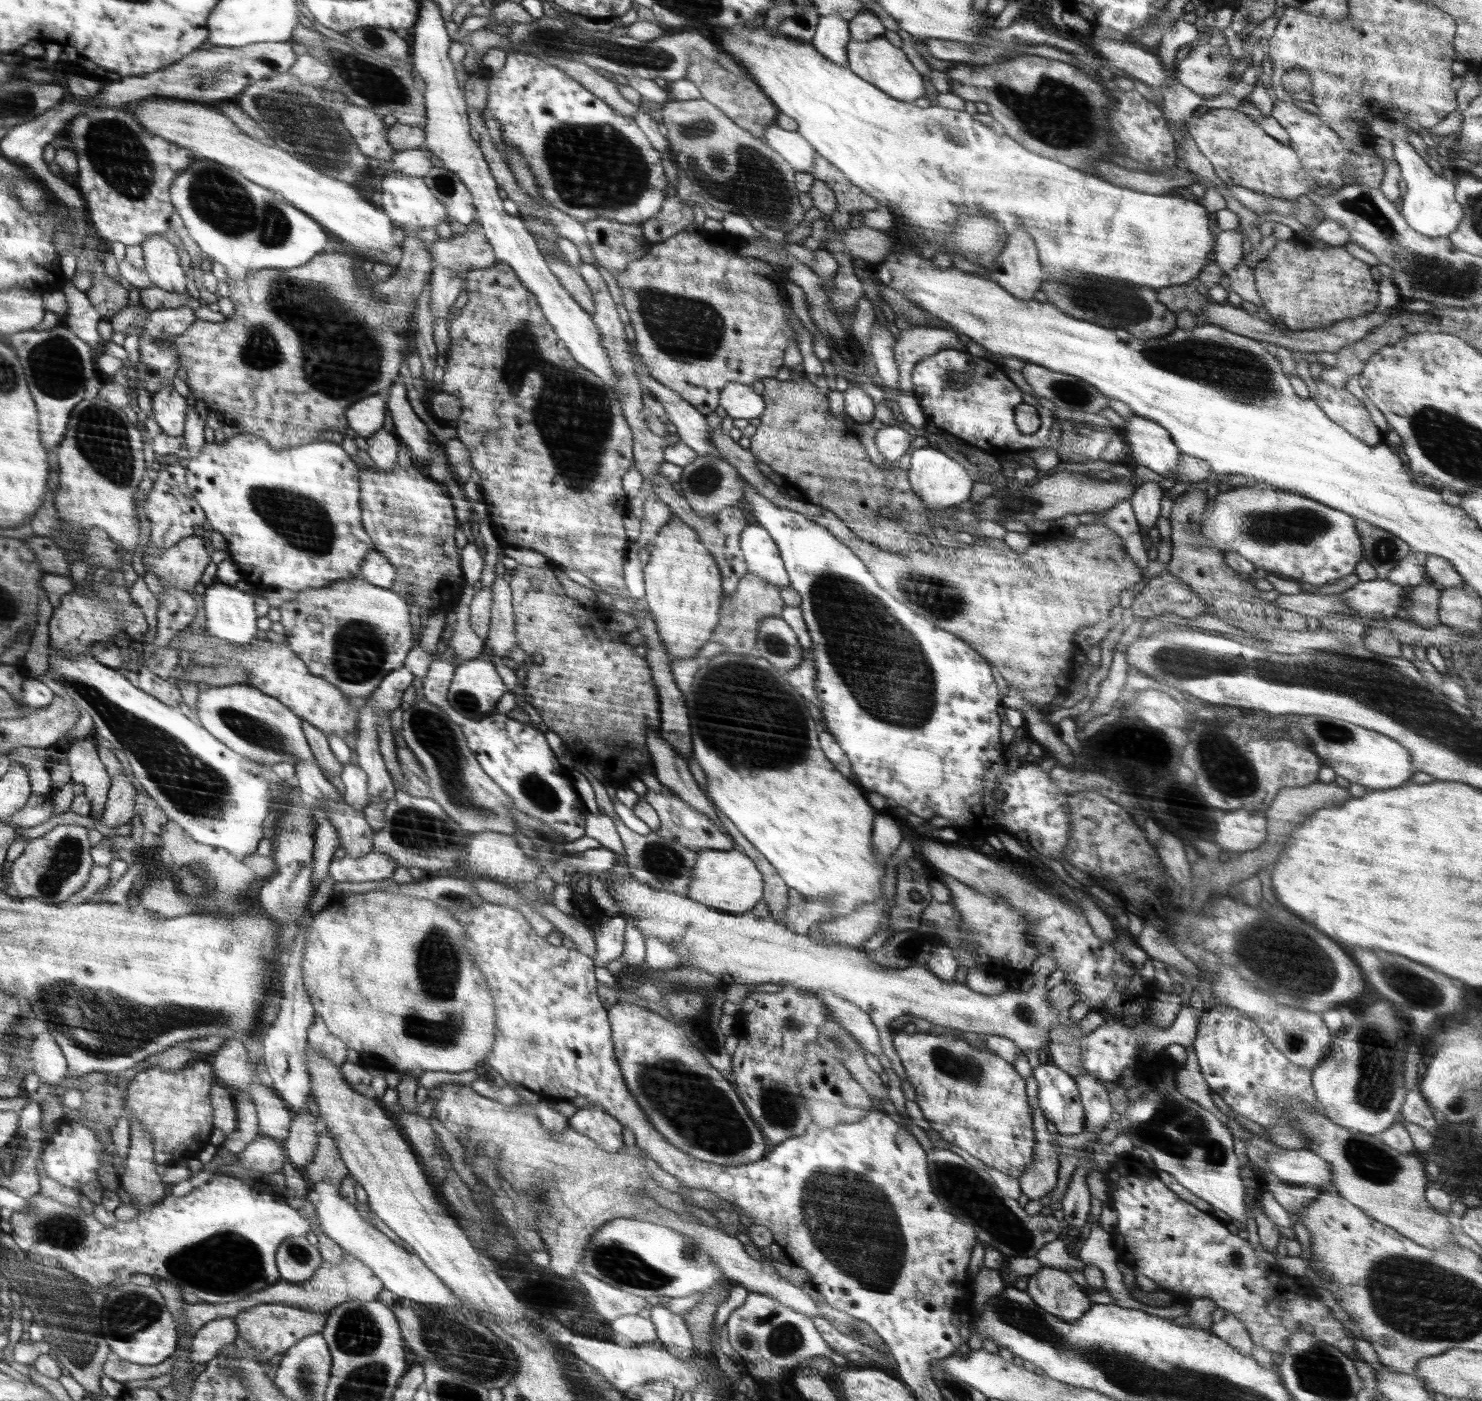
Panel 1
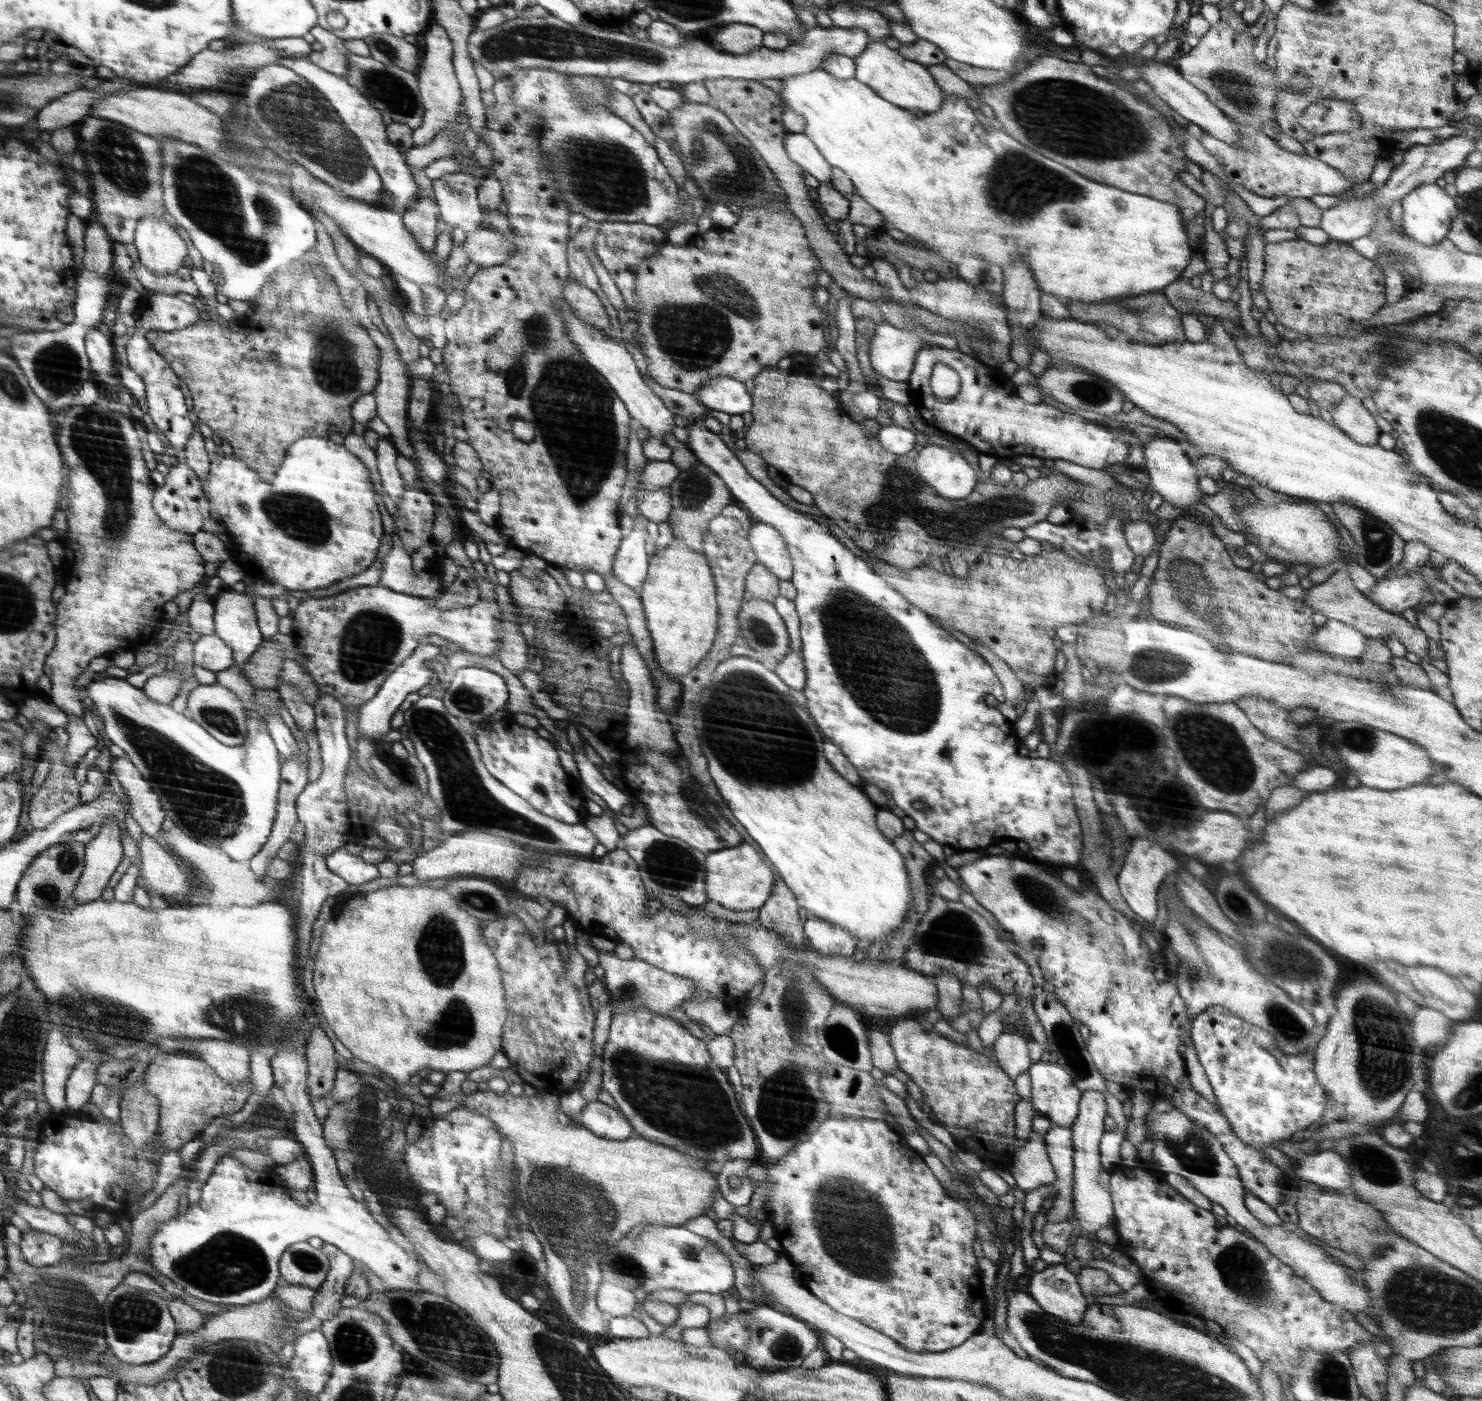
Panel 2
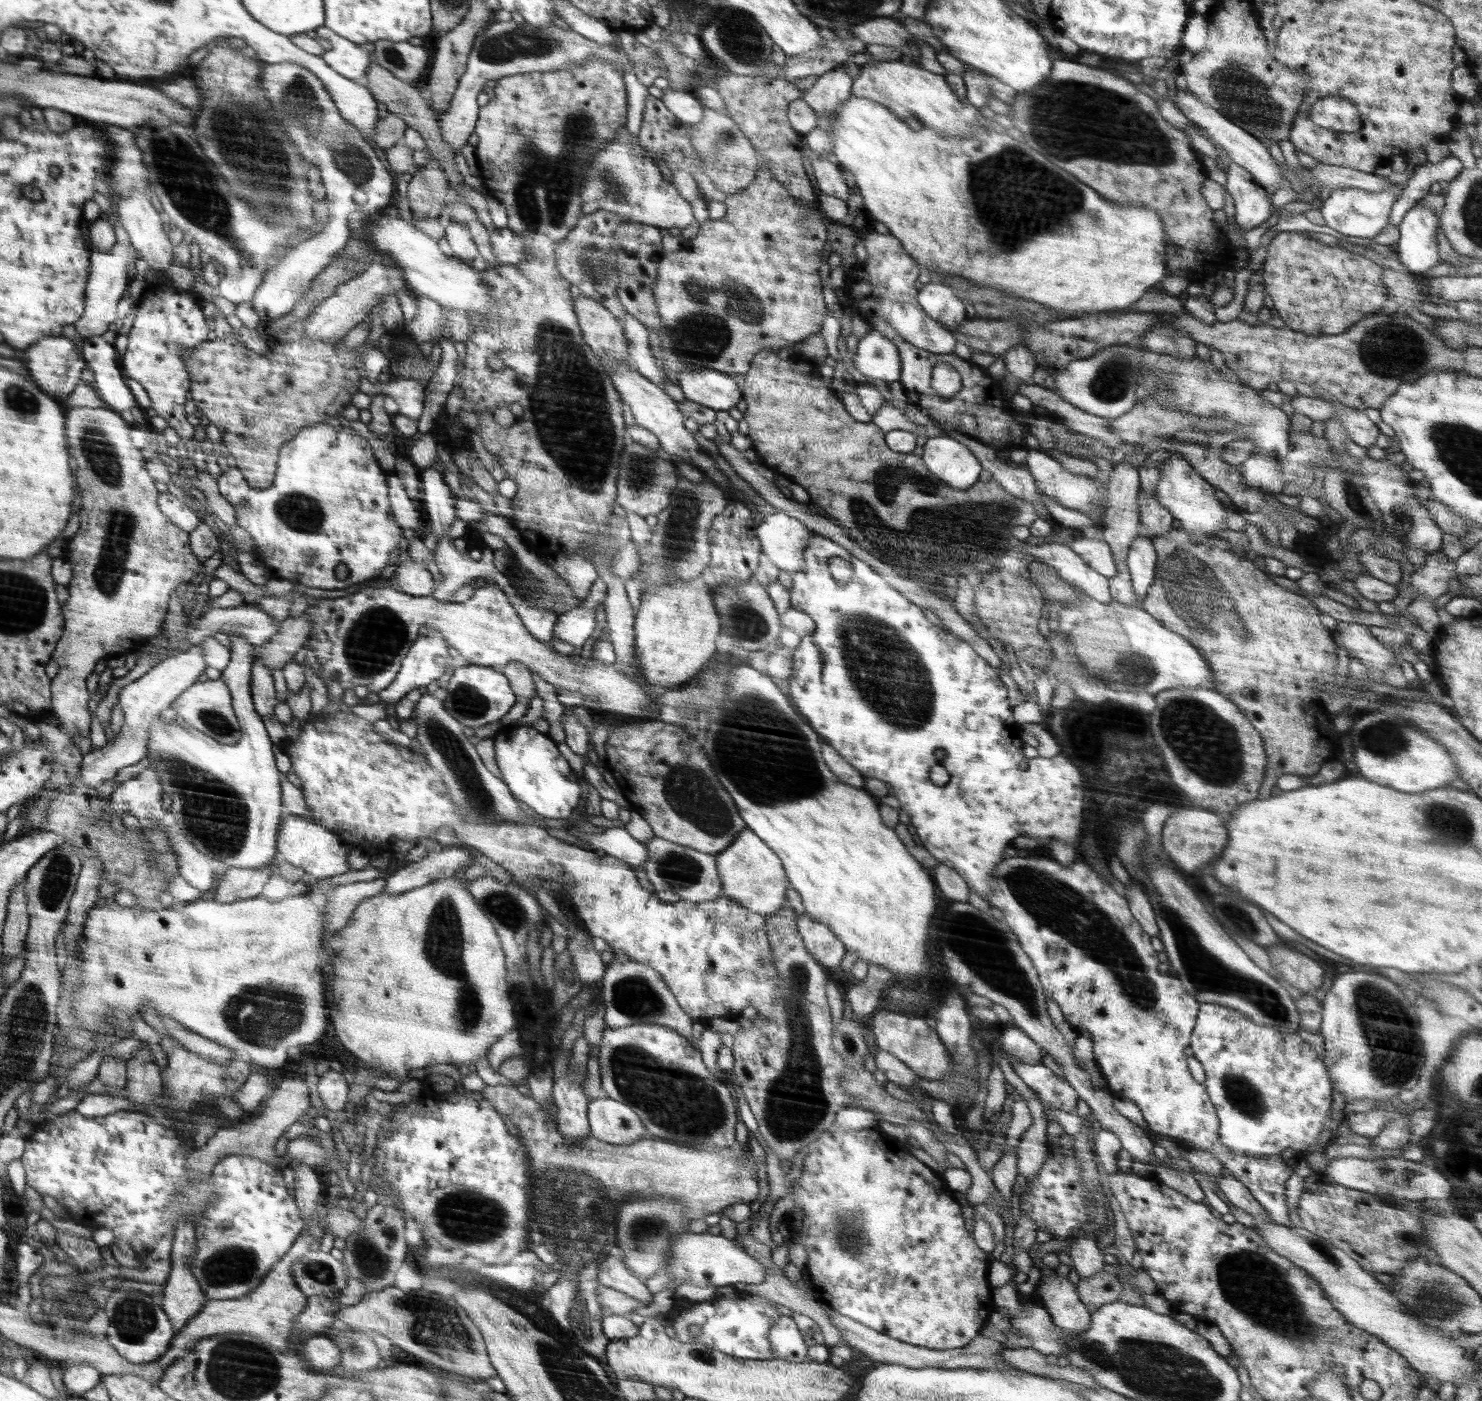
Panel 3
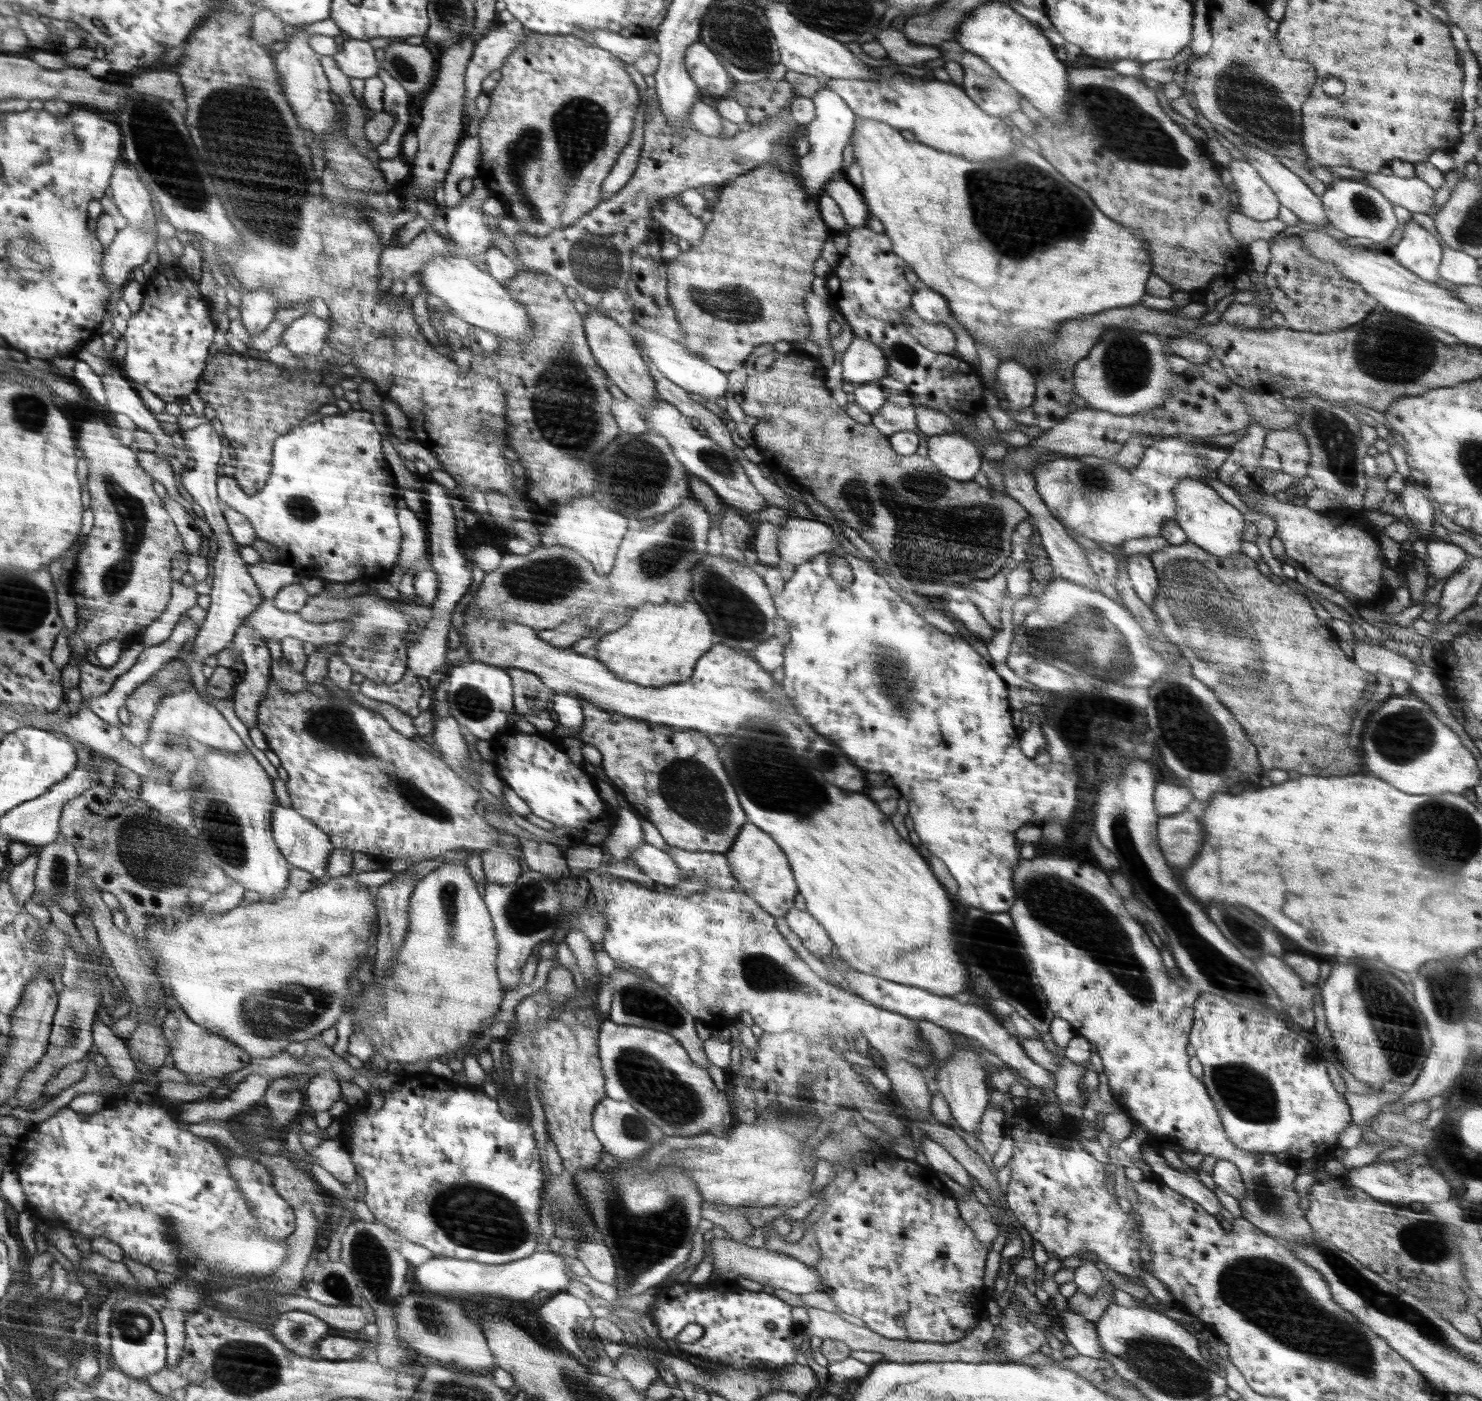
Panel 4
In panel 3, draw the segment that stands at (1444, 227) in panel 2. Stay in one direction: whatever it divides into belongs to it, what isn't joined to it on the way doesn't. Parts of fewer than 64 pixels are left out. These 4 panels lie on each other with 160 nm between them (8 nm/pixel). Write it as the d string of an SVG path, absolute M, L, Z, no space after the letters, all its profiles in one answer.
M1416 203L1398 225L1399 241L1393 246L1410 272L1427 272L1440 264L1436 230L1439 218L1432 208Z

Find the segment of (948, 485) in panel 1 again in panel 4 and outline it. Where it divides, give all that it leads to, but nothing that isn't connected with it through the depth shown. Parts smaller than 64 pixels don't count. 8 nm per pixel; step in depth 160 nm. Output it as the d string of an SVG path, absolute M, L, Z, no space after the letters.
M953 433L927 438L927 457L951 479L972 481L980 470L983 457L975 442Z

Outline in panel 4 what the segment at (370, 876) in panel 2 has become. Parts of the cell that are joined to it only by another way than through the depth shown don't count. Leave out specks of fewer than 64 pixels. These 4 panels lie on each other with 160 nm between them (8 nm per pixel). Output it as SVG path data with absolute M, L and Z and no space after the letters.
M280 804L274 809L272 823L274 841L278 849L284 854L286 861L288 861L292 867L302 868L318 879L324 877L328 857L330 857L330 853L335 849L332 848L330 838L328 838L323 830L313 822L306 820L299 812L296 812L296 810L288 810Z

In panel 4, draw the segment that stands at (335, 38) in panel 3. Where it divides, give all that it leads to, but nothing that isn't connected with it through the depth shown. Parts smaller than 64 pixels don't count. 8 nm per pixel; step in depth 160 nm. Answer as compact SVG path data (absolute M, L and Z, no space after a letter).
M341 40L341 49L333 55L335 65L350 78L377 76L382 63L375 57L375 50L366 40Z

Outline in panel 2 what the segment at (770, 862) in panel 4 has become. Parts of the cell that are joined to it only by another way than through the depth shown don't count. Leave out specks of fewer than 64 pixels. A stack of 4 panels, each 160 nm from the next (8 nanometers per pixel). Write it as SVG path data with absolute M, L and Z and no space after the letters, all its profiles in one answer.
M746 842L728 848L710 852L706 855L706 897L709 902L718 903L732 911L752 911L760 909L772 896L774 886L774 867L760 849Z

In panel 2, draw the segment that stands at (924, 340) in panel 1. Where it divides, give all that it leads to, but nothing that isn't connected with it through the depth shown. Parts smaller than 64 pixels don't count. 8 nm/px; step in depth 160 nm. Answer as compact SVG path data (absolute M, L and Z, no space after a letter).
M888 322L878 324L869 346L871 366L878 376L907 383L916 355L928 346L912 329L901 329Z

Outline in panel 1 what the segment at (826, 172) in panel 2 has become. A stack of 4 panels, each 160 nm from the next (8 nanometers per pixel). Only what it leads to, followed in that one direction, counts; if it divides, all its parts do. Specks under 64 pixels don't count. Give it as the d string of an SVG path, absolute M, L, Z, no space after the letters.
M769 124L764 131L763 140L773 148L795 171L810 172L816 162L813 146L797 131L790 132L778 125Z

